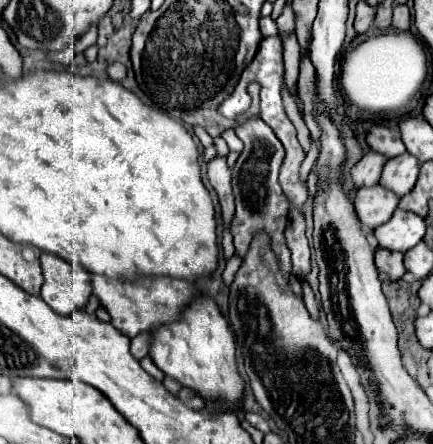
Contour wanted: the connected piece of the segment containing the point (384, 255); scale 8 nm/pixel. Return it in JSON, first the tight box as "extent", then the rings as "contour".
{"extent":[376,248,406,280],"contour":[[[378,248],[376,250],[376,268],[380,272],[384,272],[390,280],[400,280],[406,272],[404,254],[392,252],[392,250],[386,250],[386,248]]]}

